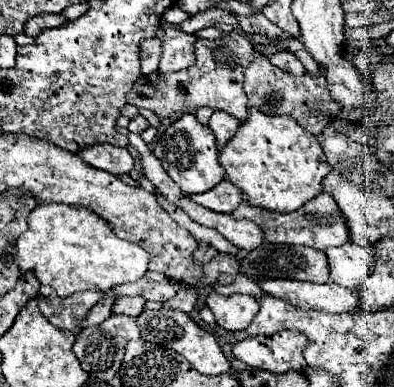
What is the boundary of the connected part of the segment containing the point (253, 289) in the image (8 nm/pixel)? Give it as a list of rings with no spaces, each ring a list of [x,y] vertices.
[[[237,274],[237,278],[233,278],[231,284],[217,286],[215,292],[217,294],[249,294],[249,296],[255,296],[255,298],[261,298],[265,294],[257,284],[245,280],[245,276],[241,276],[241,274]]]

